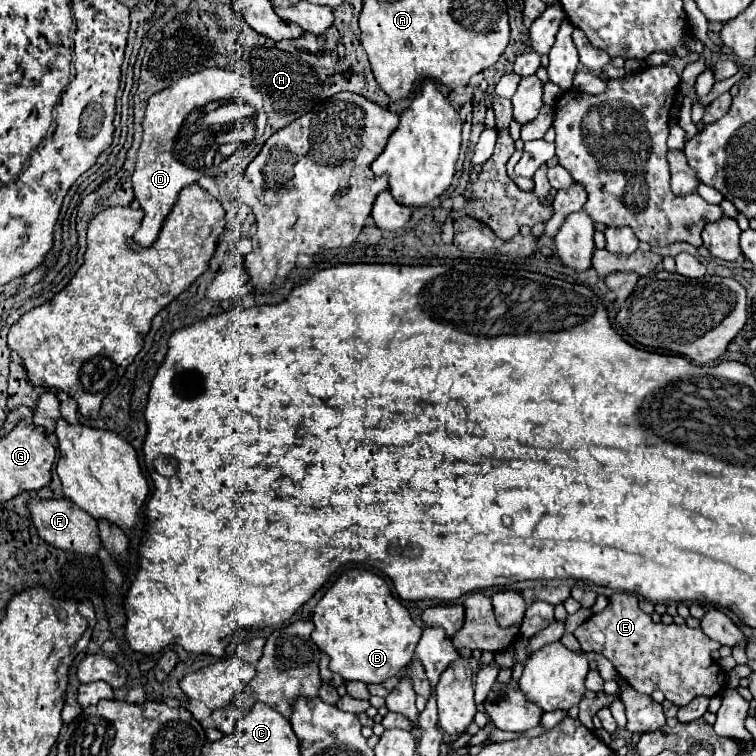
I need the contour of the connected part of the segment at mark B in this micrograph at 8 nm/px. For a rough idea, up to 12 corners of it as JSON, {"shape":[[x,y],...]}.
{"shape":[[347,569],[311,639],[345,681],[383,683],[421,639],[389,585]]}

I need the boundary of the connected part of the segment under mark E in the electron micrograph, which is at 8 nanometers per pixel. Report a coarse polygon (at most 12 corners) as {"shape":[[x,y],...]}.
{"shape":[[611,595],[575,637],[677,707],[725,689],[699,627]]}

